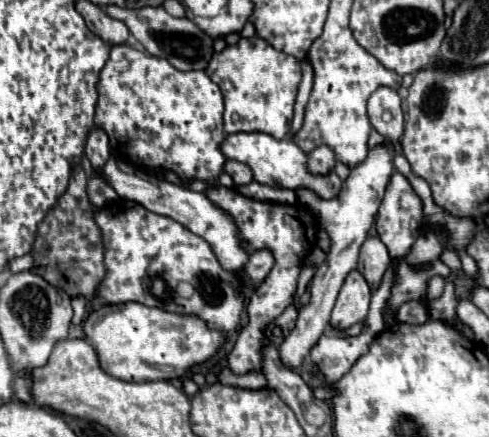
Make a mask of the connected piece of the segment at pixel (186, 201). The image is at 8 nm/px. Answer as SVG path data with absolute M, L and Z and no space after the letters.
M111 157L103 167L95 169L95 173L99 177L103 177L117 191L119 197L141 203L145 209L157 211L159 215L169 215L171 219L189 227L189 231L193 231L195 235L201 235L213 247L213 253L217 255L219 263L227 271L239 271L249 261L249 253L247 253L243 241L237 237L237 225L235 225L233 217L227 211L223 211L221 207L217 207L207 197L207 193L197 193L197 191L179 187L163 177L151 175L151 173L137 169L125 161L115 159L115 157Z

